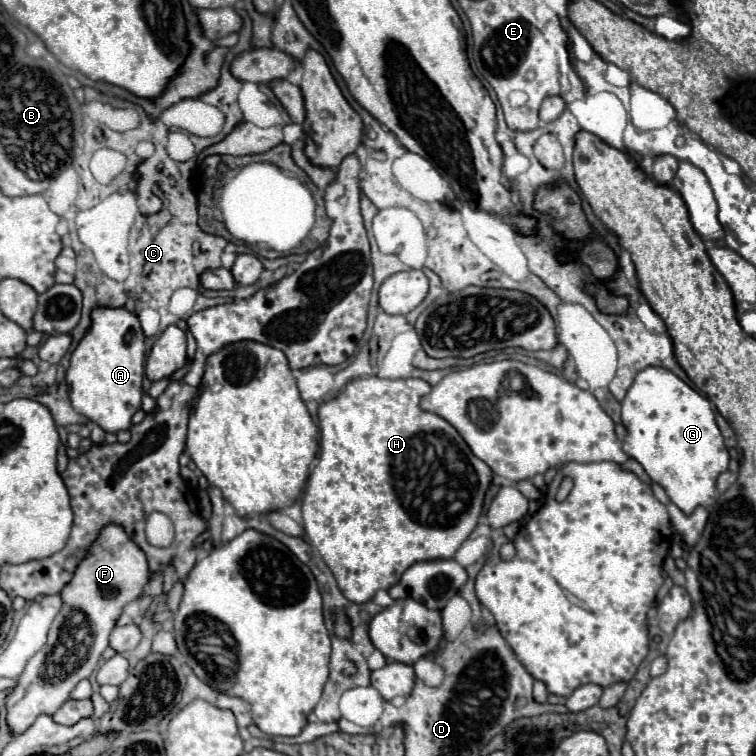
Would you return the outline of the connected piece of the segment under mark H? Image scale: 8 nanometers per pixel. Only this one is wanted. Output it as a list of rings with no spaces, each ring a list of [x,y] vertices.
[[[366,376],[366,378],[356,378],[350,380],[344,390],[320,404],[318,408],[318,420],[320,420],[320,458],[314,470],[308,476],[308,484],[302,492],[302,518],[304,518],[304,534],[310,540],[310,544],[318,550],[330,572],[334,574],[342,594],[356,604],[372,600],[376,590],[388,590],[392,584],[396,584],[402,576],[402,572],[422,560],[438,560],[438,558],[452,558],[456,550],[462,546],[462,542],[470,536],[470,532],[476,528],[482,504],[484,504],[484,494],[490,486],[492,480],[492,470],[476,458],[464,438],[456,432],[454,426],[450,426],[444,418],[438,418],[436,414],[424,412],[420,408],[420,398],[428,394],[432,386],[420,378],[404,378],[404,380],[384,380],[378,376]]]

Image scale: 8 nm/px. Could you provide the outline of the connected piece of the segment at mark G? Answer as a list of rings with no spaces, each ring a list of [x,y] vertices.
[[[648,366],[638,372],[622,402],[622,424],[626,426],[624,452],[642,464],[684,514],[716,500],[716,478],[728,468],[728,450],[706,396],[670,370]]]

